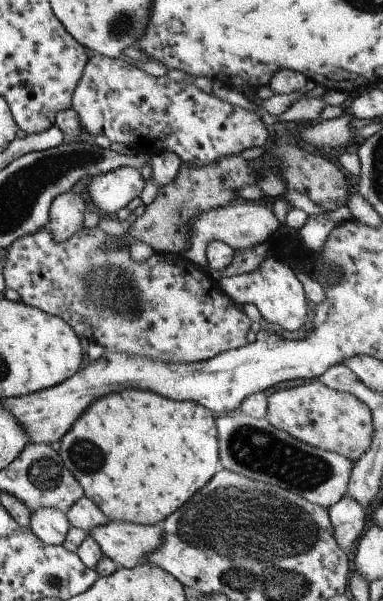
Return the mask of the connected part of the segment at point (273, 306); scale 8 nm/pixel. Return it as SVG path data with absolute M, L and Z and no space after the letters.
M268 256L249 273L220 277L218 286L235 304L243 306L244 303L252 303L255 305L260 317L265 319L267 323L276 323L287 331L295 331L305 321L308 301L303 294L301 283L293 274L293 267L281 258Z

